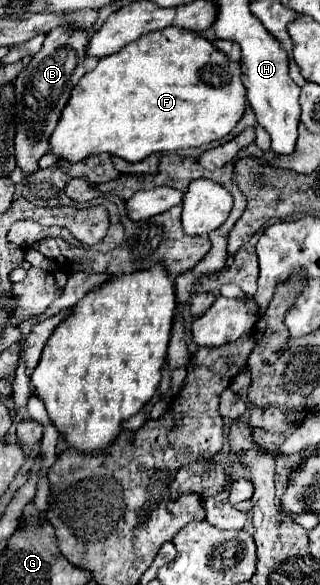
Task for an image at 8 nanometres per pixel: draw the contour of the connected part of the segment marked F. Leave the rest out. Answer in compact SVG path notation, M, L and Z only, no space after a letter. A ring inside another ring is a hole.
M166 27L146 33L124 45L118 53L100 59L98 65L80 79L80 85L72 89L72 97L48 139L48 153L56 155L58 161L68 163L78 163L98 153L112 153L136 163L153 153L174 152L222 139L238 123L244 109L246 101L244 85L240 81L240 63L232 63L202 35L178 27Z

